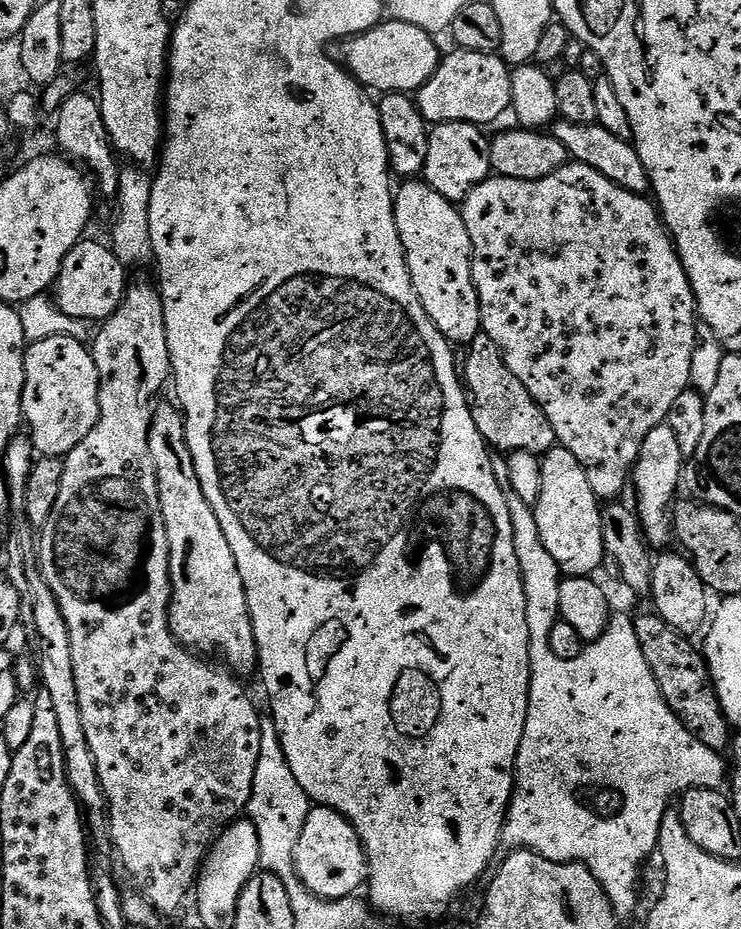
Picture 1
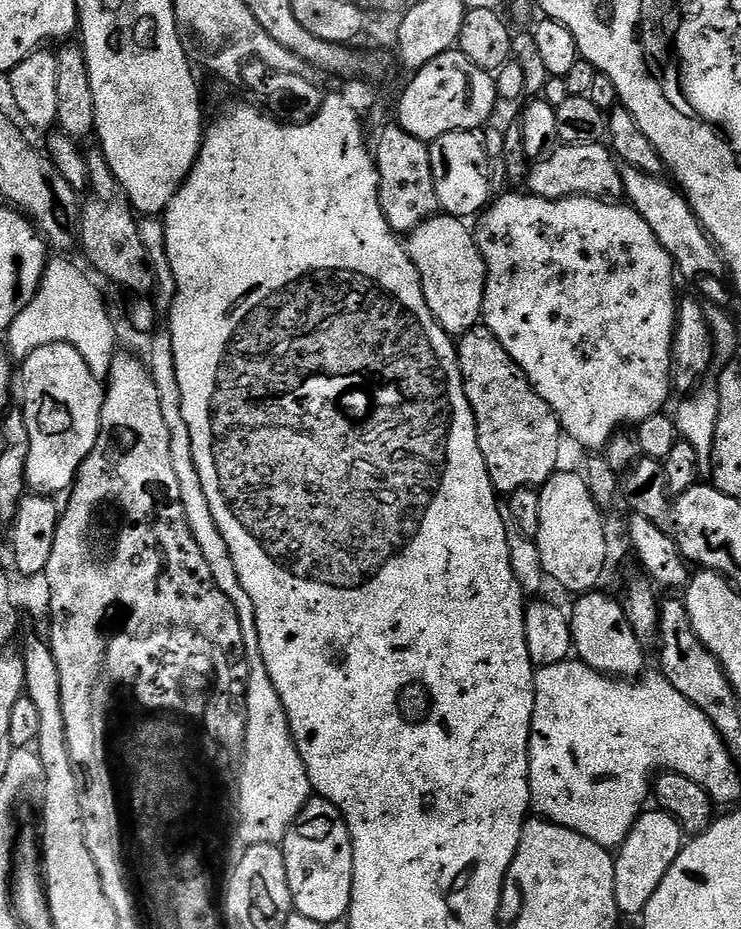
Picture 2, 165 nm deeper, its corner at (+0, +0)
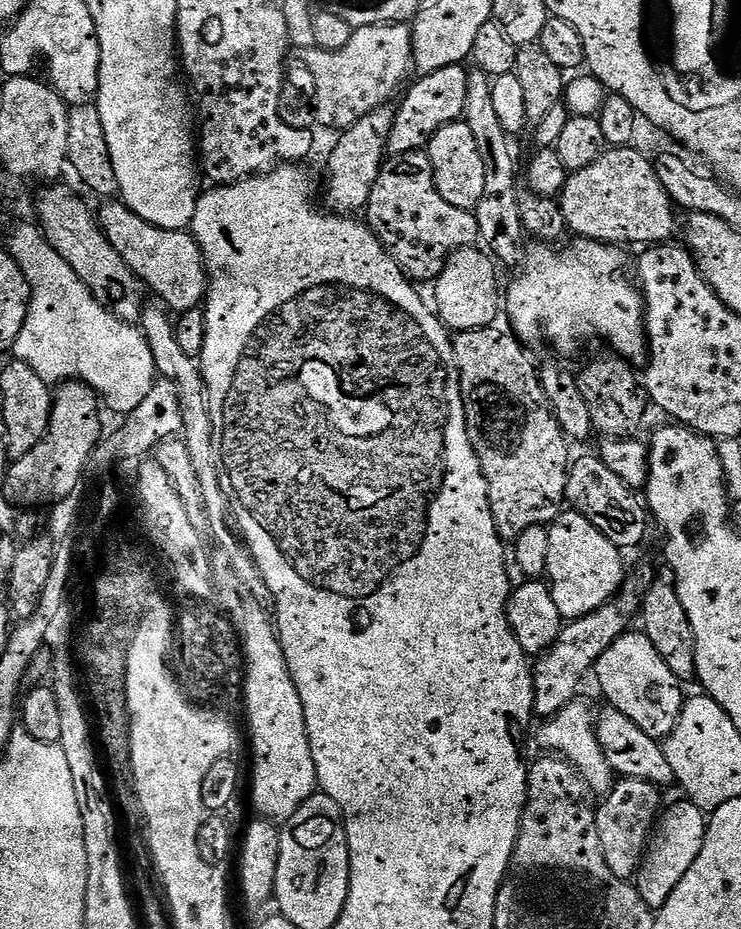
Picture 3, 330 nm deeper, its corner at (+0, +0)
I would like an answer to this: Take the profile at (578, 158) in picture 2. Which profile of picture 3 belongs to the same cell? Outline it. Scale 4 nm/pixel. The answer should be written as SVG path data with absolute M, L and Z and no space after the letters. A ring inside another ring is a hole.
M636 146L609 147L602 155L590 162L586 170L571 173L564 189L560 191L560 209L568 223L567 231L585 240L596 240L599 244L640 244L639 246L660 246L676 232L676 214L673 200L658 182L656 165L647 160Z

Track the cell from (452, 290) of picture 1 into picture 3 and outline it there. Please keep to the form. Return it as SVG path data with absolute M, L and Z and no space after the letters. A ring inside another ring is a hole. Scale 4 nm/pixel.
M473 246L454 253L446 262L442 274L434 282L435 311L441 321L456 332L469 332L495 325L496 315L499 312L501 315L502 312L502 288L496 285L497 265L487 251L479 252L478 249L479 247Z

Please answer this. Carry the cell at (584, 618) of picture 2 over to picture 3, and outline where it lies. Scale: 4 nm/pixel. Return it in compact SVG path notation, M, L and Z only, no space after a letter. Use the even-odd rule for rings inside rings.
M642 630L623 632L598 658L594 669L596 684L611 707L618 709L638 730L646 730L650 738L663 742L678 726L678 718L684 709L686 693L683 692L682 682L662 662L662 654L654 650L654 642Z

